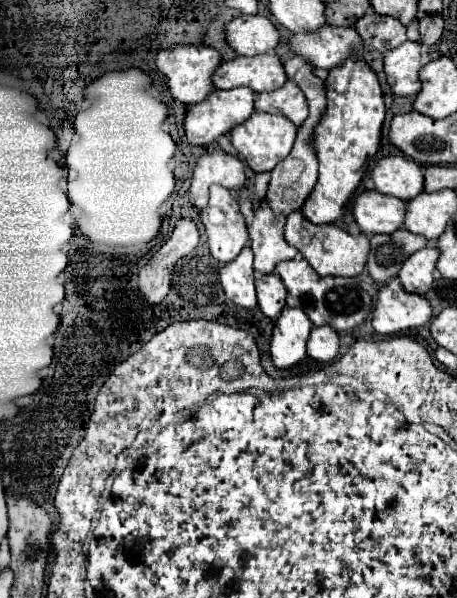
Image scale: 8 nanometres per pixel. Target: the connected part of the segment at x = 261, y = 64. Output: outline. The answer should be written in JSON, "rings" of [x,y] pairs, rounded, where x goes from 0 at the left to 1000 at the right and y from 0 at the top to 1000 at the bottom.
{"rings":[[[604,89],[556,95],[521,92],[508,102],[490,102],[464,125],[464,135],[473,149],[512,149],[534,142],[560,156],[573,156],[613,149],[630,135],[630,125]]]}

